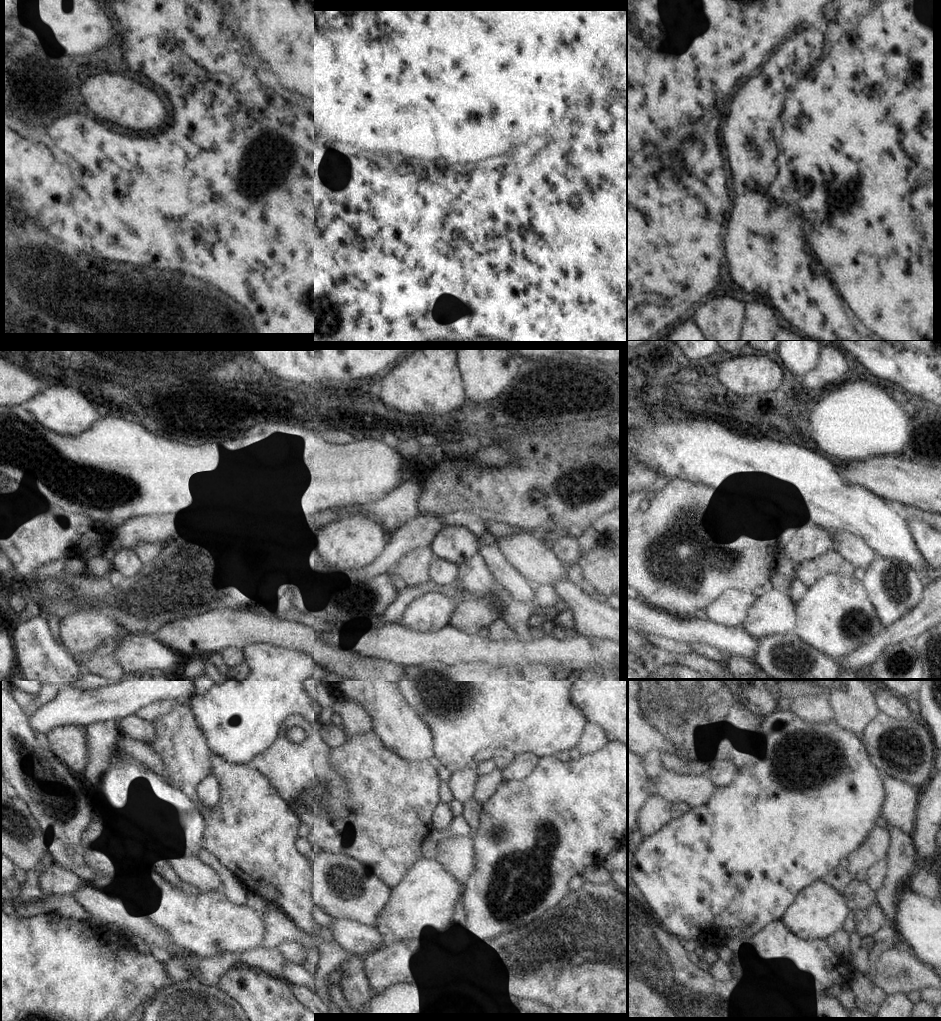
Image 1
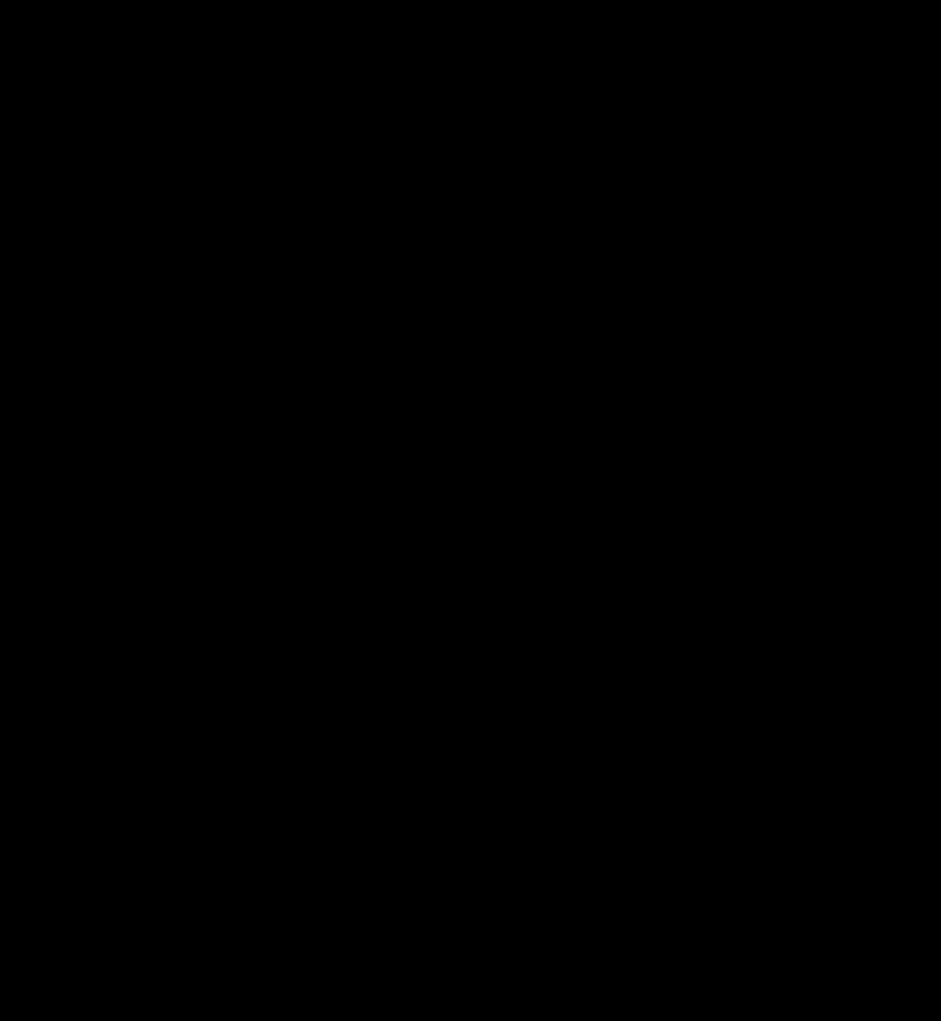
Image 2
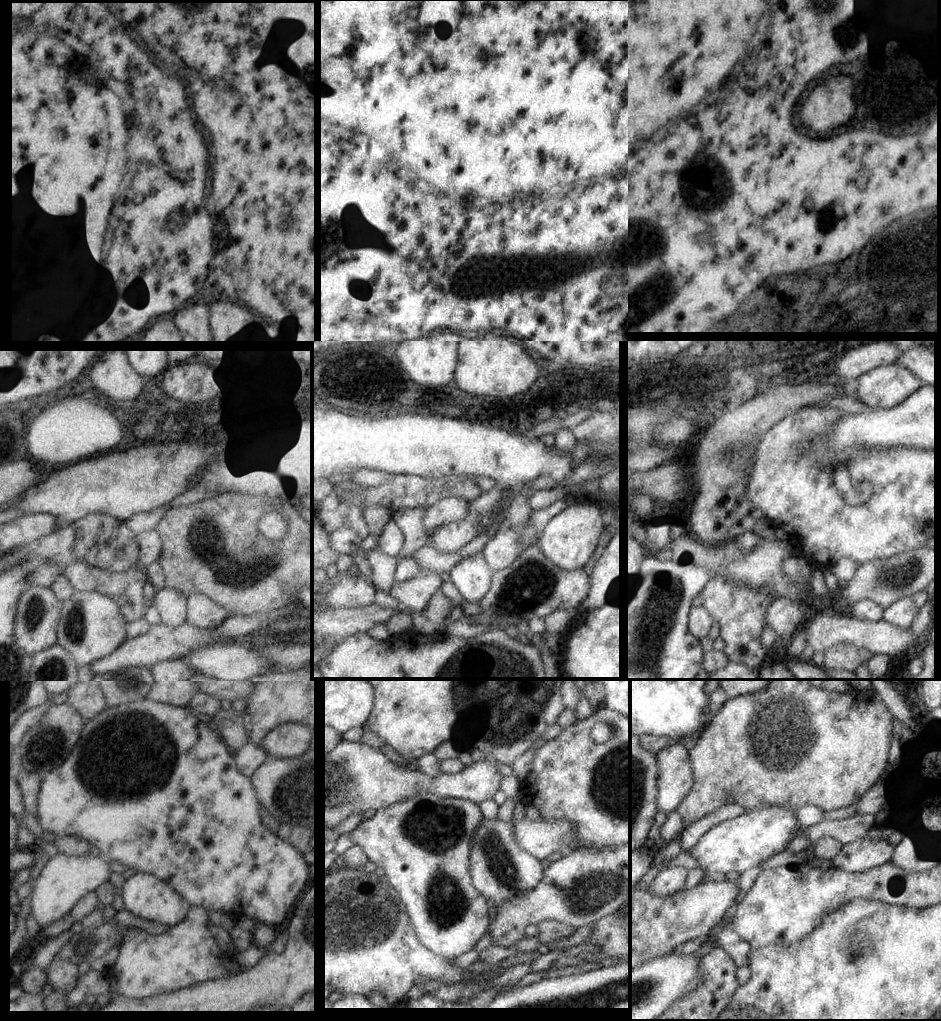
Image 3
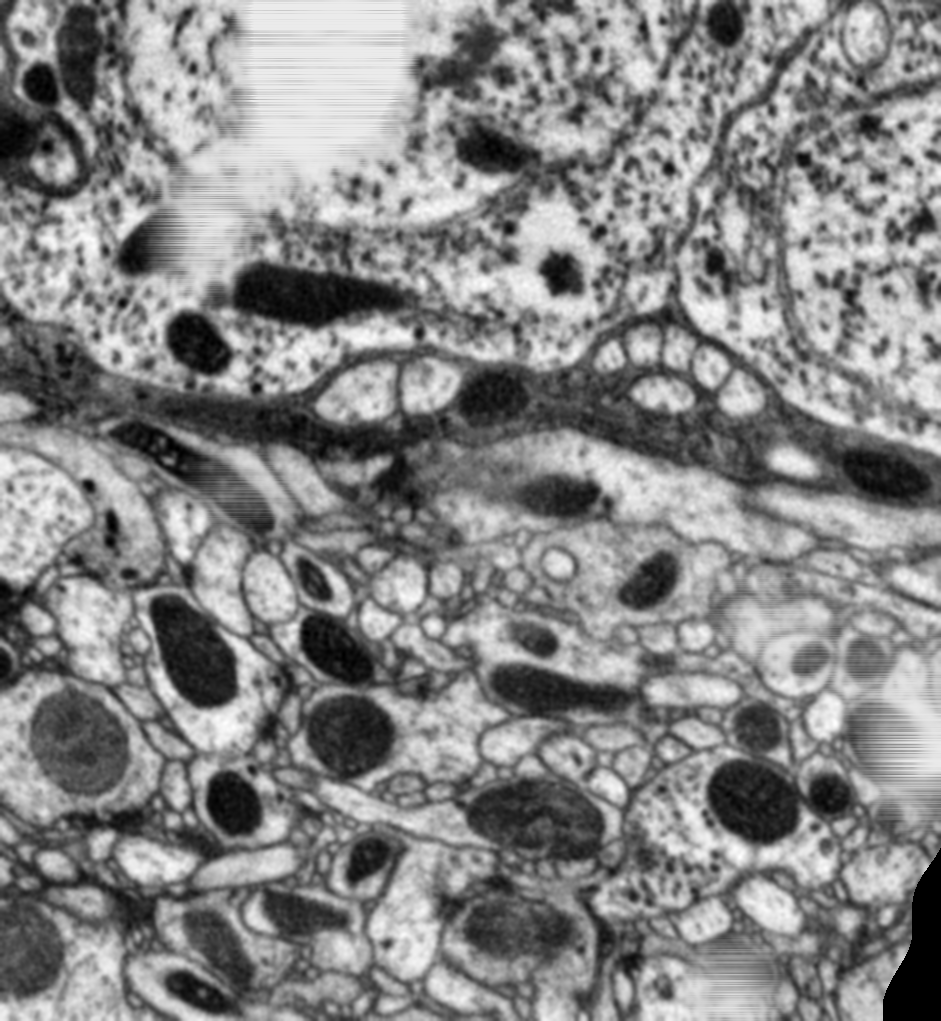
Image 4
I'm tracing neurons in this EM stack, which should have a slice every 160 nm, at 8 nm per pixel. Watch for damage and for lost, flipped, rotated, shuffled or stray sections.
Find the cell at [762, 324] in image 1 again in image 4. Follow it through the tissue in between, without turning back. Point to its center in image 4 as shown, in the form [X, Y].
[678, 342]

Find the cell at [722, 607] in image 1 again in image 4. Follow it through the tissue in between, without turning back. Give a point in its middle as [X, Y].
[659, 639]

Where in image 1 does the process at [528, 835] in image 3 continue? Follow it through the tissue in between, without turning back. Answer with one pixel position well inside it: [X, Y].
[456, 855]

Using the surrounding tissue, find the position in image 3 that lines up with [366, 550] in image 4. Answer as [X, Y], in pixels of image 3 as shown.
[478, 499]

